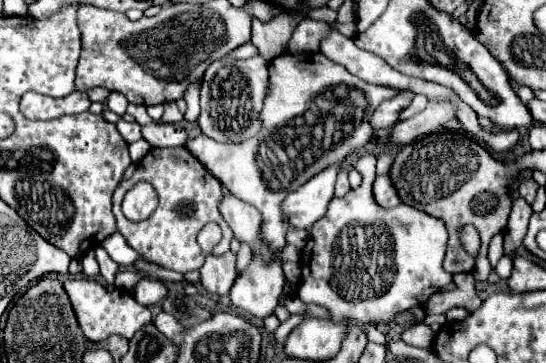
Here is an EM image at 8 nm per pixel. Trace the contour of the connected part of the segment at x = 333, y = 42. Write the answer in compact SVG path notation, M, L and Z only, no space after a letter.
M333 33L329 39L325 39L321 43L321 51L327 59L331 59L333 63L339 63L343 65L349 73L357 75L359 79L367 81L367 83L375 83L375 85L385 85L385 87L399 87L399 89L411 89L415 93L425 93L429 99L443 99L443 97L451 97L453 93L449 91L449 87L443 87L443 85L437 85L437 83L431 83L431 81L425 81L425 79L415 79L415 77L407 77L395 69L391 69L379 55L371 53L371 51L365 51L361 47L357 47L353 43L353 39L341 35L341 33Z

